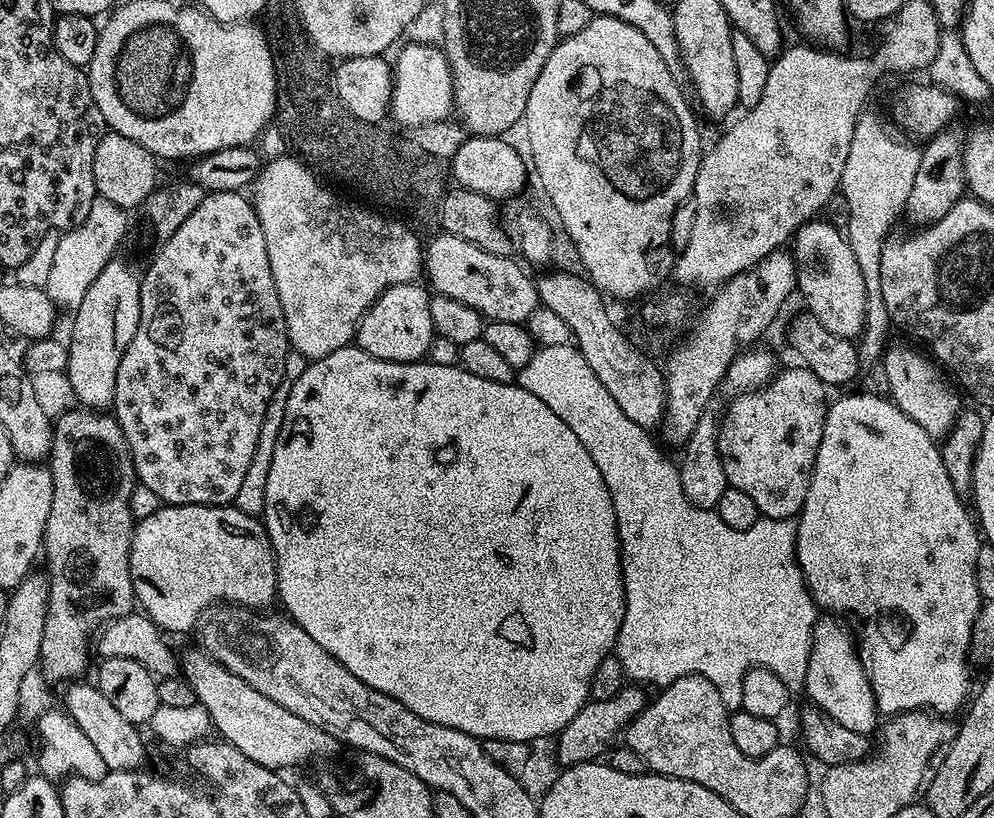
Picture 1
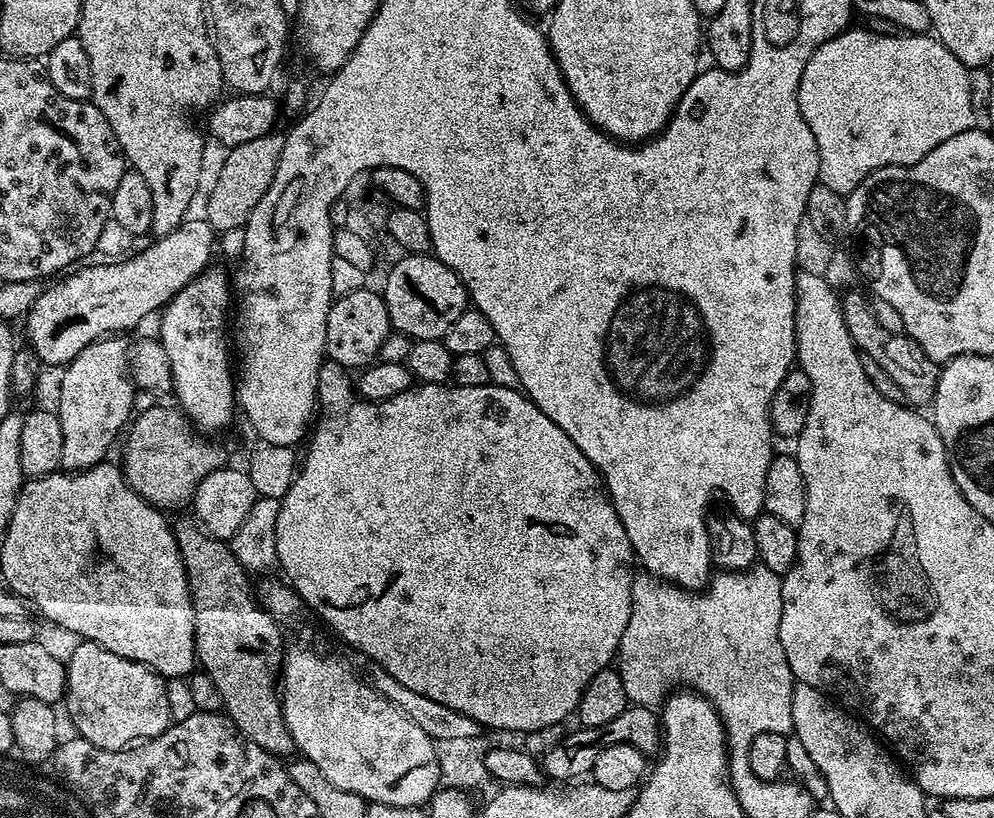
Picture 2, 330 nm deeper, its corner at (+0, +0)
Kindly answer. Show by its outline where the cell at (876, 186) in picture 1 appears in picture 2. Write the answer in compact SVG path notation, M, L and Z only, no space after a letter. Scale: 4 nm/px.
M849 27L846 32L839 32L834 38L822 42L818 50L806 62L806 70L802 70L802 82L798 90L798 102L802 110L802 118L806 118L806 126L810 126L810 134L814 134L814 142L818 142L818 162L820 163L819 183L825 184L830 190L836 191L840 196L847 197L848 193L860 185L874 170L894 166L895 164L913 164L934 146L942 146L946 138L954 138L954 134L962 134L962 130L970 130L977 123L976 112L972 109L972 84L968 81L969 69L964 67L941 40L932 34L894 34L898 36L883 36L880 32L867 32L864 28Z

